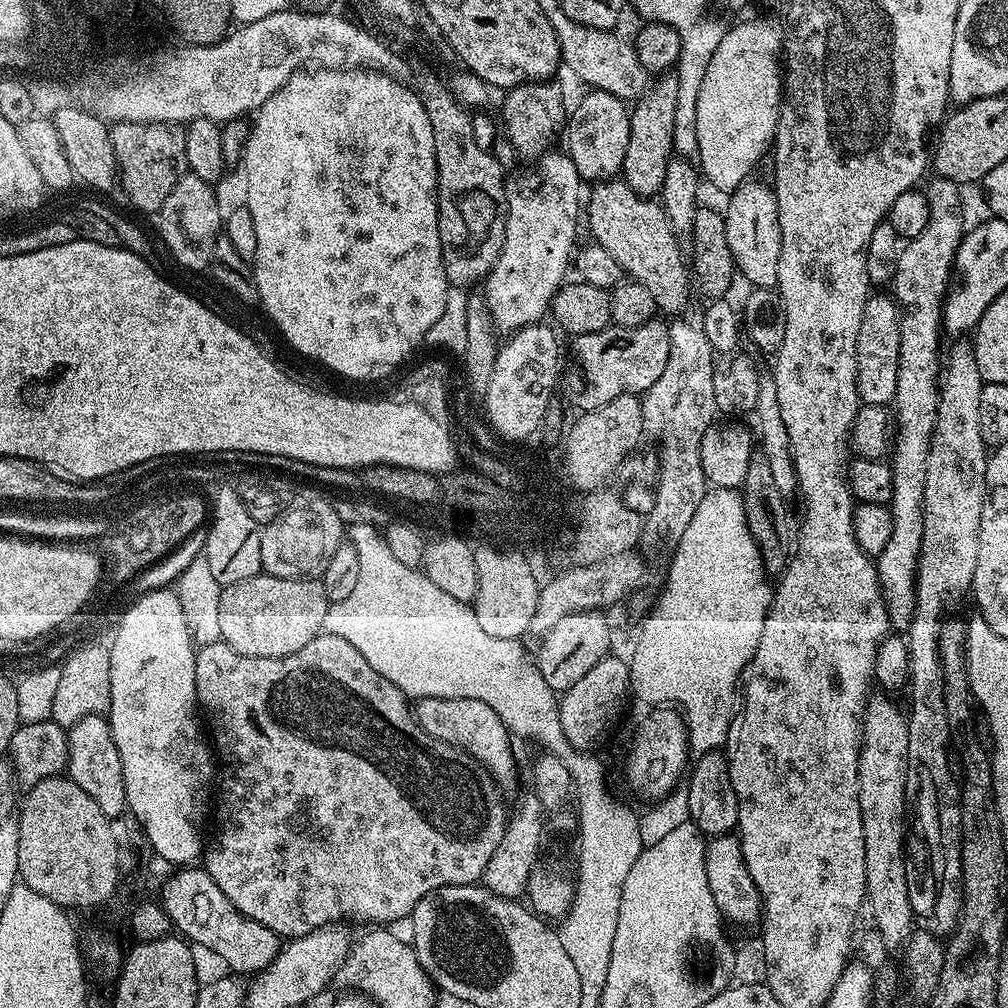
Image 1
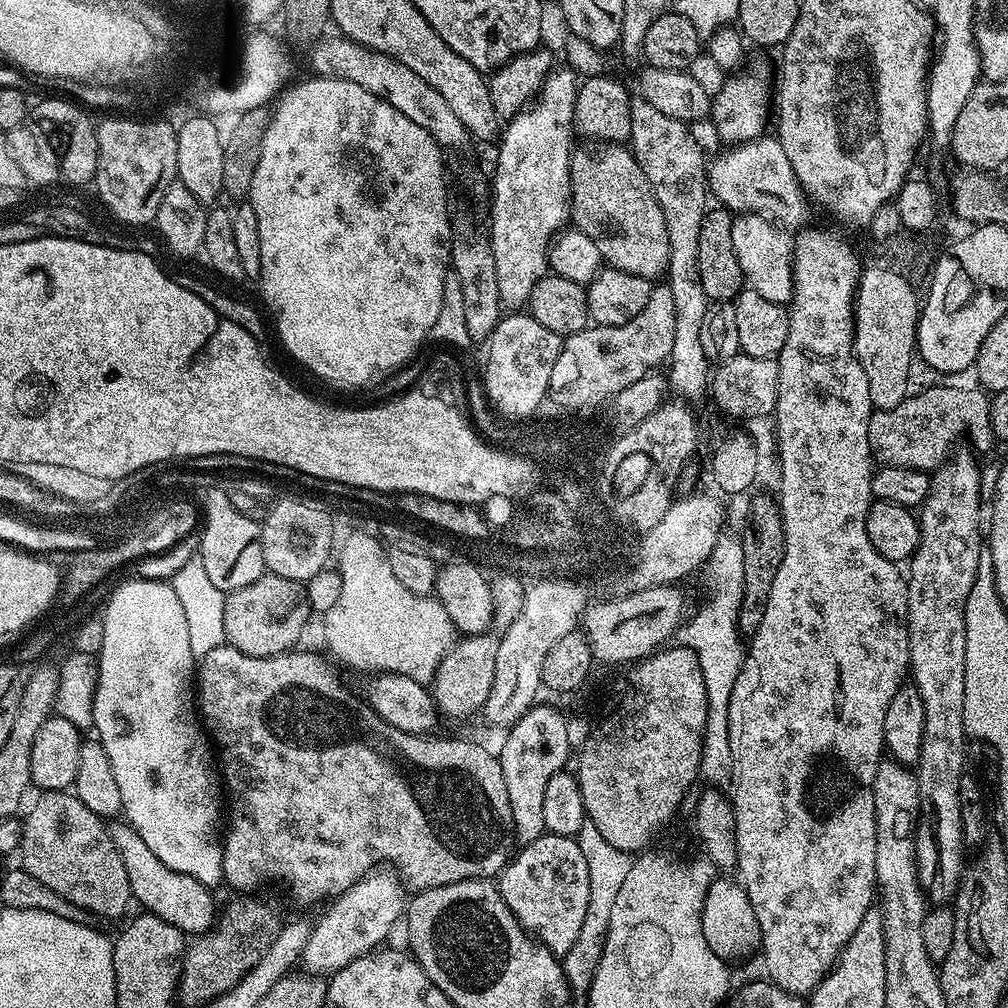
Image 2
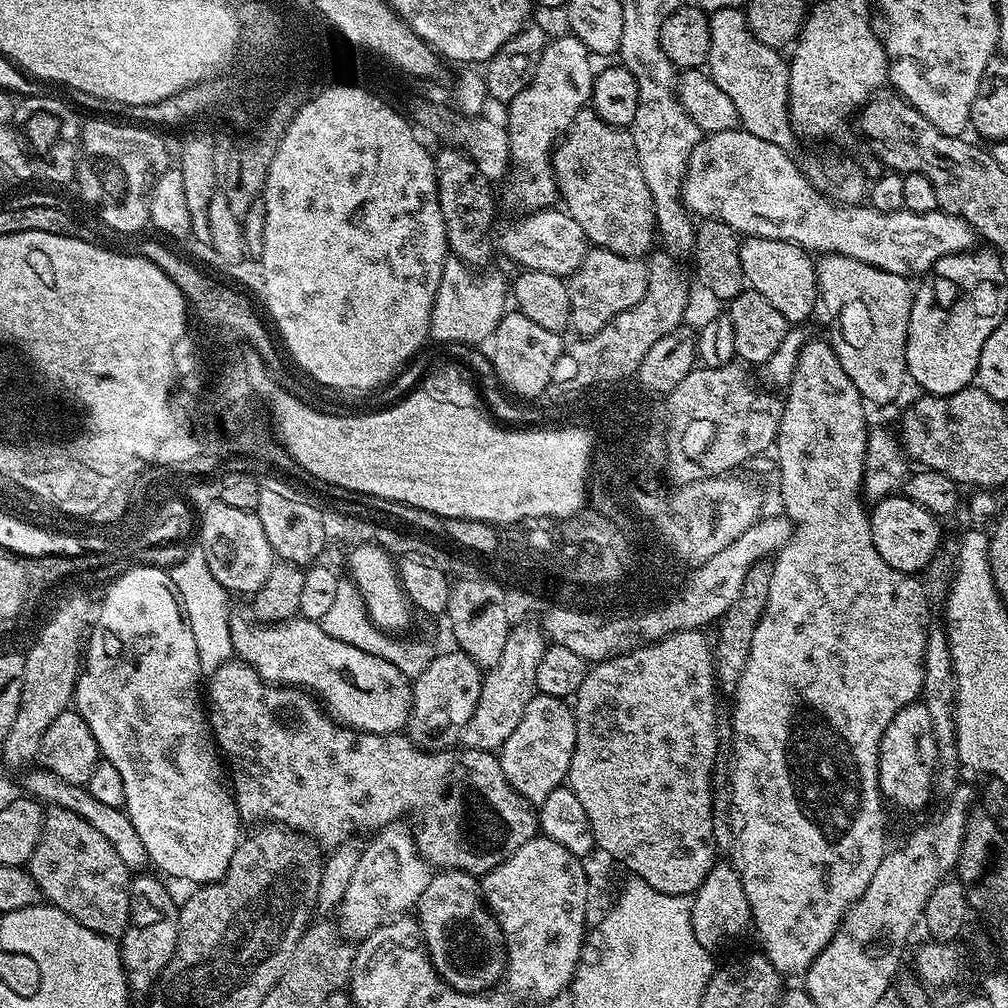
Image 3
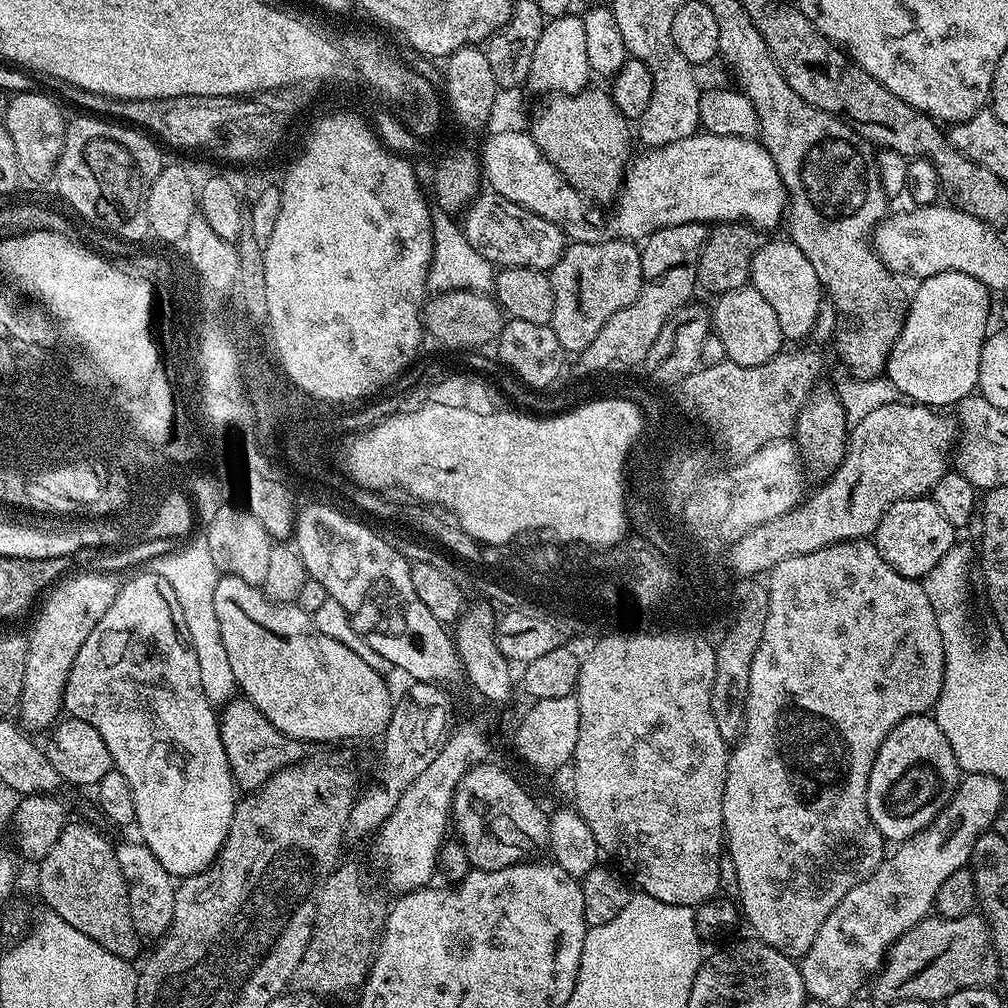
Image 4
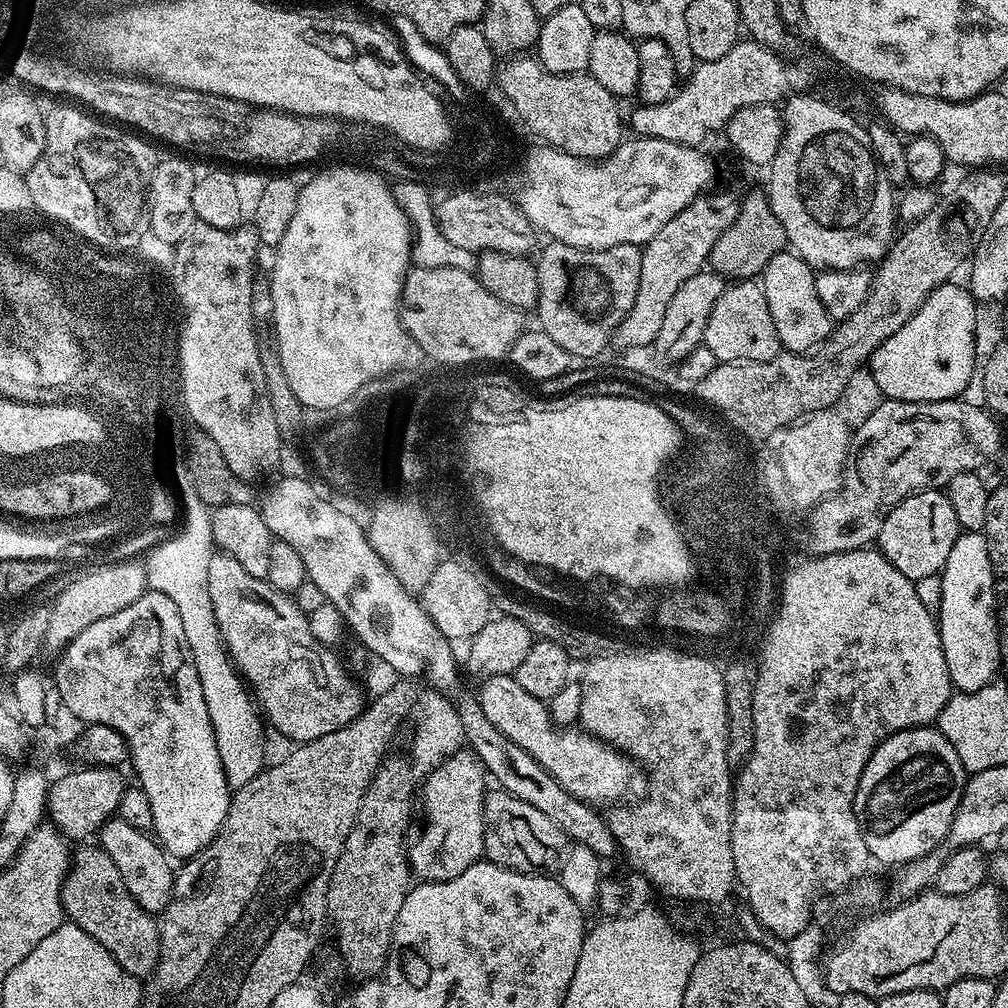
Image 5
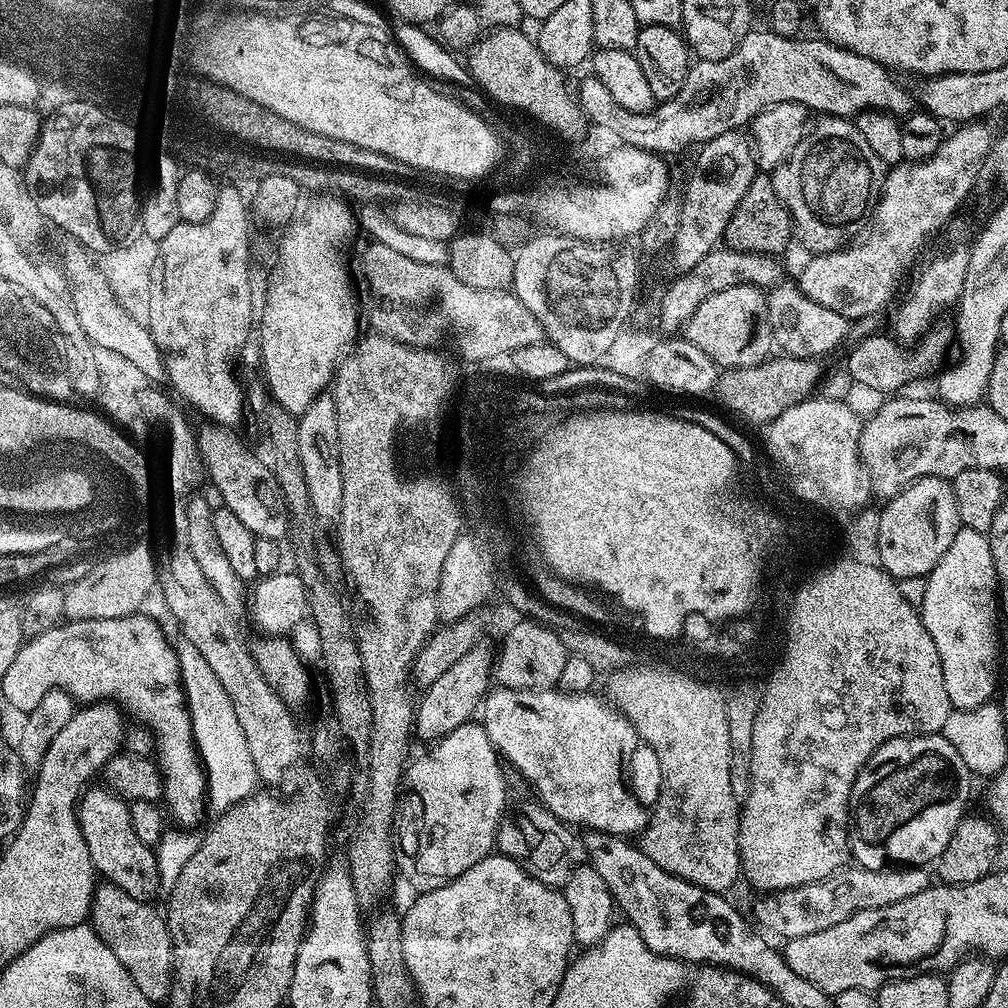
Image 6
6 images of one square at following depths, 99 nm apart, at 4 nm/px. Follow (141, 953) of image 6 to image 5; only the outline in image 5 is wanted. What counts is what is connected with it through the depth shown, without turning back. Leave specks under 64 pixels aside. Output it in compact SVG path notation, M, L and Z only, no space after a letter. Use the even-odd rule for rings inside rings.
M93 846L80 848L77 852L75 849L60 901L65 917L86 930L94 942L106 946L126 974L137 978L152 975L160 957L160 925L157 917L134 902L130 890L126 890L126 882L122 882L122 874L118 874L118 866L114 866L114 858L110 858L103 848Z

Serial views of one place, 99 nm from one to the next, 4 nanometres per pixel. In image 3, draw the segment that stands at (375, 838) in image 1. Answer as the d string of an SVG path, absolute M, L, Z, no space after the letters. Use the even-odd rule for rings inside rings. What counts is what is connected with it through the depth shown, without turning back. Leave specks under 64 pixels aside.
M233 658L222 666L218 666L218 670L211 673L209 680L212 681L209 684L207 681L206 684L206 700L210 705L206 712L208 727L212 730L212 738L215 740L223 763L226 765L232 794L236 798L236 809L245 825L278 824L291 828L294 832L299 832L301 836L307 836L321 849L333 850L339 847L340 844L359 837L359 832L375 834L390 824L403 821L405 819L403 816L408 816L413 812L416 815L417 822L420 823L417 828L414 828L416 849L420 851L420 855L428 861L429 865L436 870L470 872L477 878L483 877L485 872L494 870L494 866L506 862L506 858L510 858L510 854L514 854L514 850L518 850L518 846L530 842L538 835L537 809L529 804L527 800L523 800L514 790L514 786L510 786L510 782L506 782L506 774L502 774L500 758L495 751L483 752L477 748L456 746L451 750L428 752L426 749L420 748L419 745L404 734L379 736L373 732L357 732L356 729L347 728L339 720L329 716L315 696L298 688L270 684L262 679L249 664L244 663L239 658Z

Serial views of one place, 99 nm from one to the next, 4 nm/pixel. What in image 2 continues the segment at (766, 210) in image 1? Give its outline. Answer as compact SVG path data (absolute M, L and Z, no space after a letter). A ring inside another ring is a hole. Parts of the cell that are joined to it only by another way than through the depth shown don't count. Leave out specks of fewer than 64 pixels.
M755 212L737 215L732 221L732 233L734 234L734 254L738 254L738 266L742 266L745 285L758 290L758 294L762 294L762 298L766 298L769 302L791 305L794 294L793 233L764 216L757 216Z

